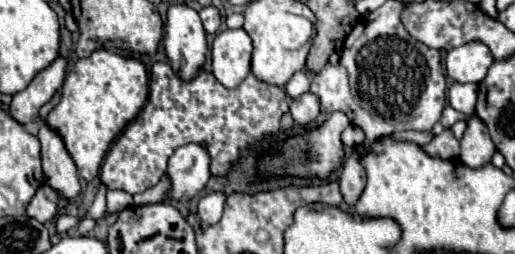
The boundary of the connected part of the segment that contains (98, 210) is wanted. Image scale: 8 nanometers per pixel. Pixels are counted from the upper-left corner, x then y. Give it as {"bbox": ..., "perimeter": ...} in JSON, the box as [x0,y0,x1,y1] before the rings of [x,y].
{"bbox":[86,186,106,220],"perimeter":[[[100,186],[100,190],[98,190],[98,194],[96,194],[96,200],[94,200],[94,206],[88,210],[86,216],[96,218],[96,220],[100,220],[100,218],[104,216],[104,194],[106,194],[106,188]]]}

